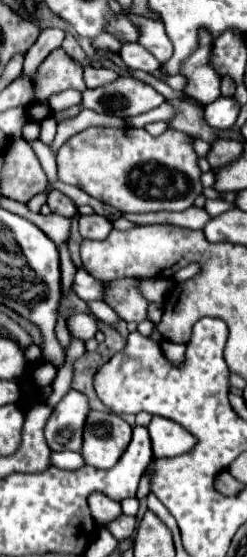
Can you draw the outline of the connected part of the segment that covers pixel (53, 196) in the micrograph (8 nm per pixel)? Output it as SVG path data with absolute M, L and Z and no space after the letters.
M50 191L48 193L48 207L52 209L52 213L64 215L64 217L74 217L78 213L76 203L60 191Z

